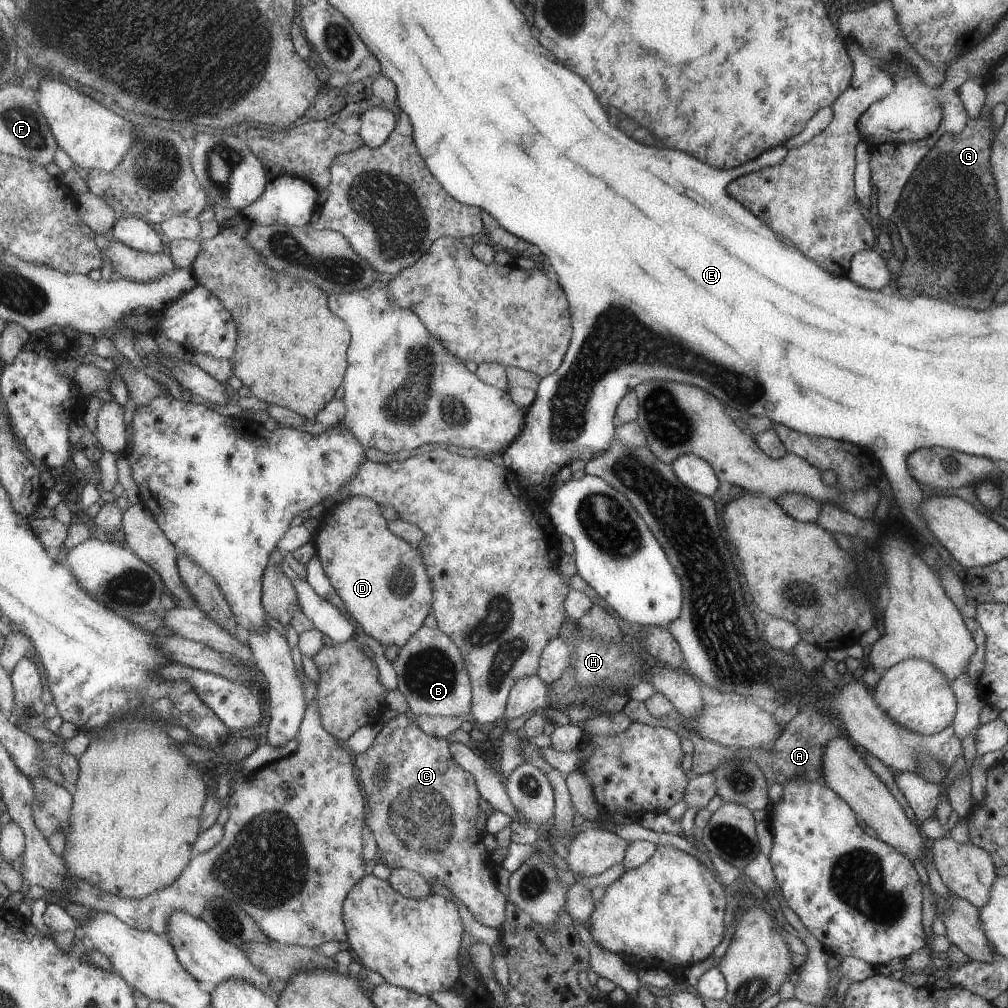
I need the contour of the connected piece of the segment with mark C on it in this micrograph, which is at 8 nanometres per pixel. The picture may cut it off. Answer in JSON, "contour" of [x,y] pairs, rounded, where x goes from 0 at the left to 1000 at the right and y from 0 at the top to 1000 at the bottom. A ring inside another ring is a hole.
{"contour":[[[395,708],[383,716],[378,725],[368,736],[368,740],[361,746],[354,747],[351,755],[356,762],[356,776],[360,780],[360,788],[364,788],[364,809],[362,817],[370,828],[376,849],[376,856],[390,863],[402,861],[426,877],[435,876],[444,882],[447,887],[467,905],[475,917],[488,922],[495,922],[499,914],[501,889],[493,885],[491,873],[483,859],[479,859],[481,839],[477,837],[477,829],[471,823],[473,804],[473,784],[471,772],[461,766],[451,756],[447,746],[443,744],[443,736],[432,730],[421,728],[403,708]],[[380,756],[382,772],[380,776],[372,776],[372,758]]]}

